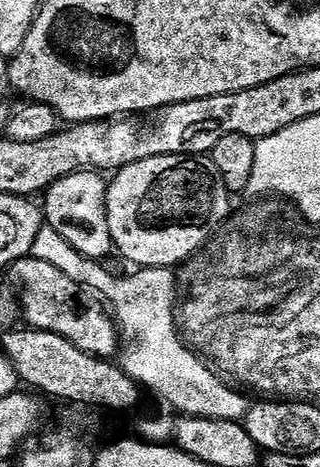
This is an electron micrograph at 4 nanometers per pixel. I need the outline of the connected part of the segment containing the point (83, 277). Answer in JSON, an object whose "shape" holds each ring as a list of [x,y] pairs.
{"shape":[[[46,224],[40,227],[38,236],[34,236],[34,248],[31,257],[46,260],[46,264],[54,264],[54,268],[58,268],[58,272],[62,272],[62,276],[70,276],[70,280],[74,280],[85,291],[97,290],[109,302],[107,305],[114,315],[114,321],[122,331],[123,341],[127,343],[119,355],[119,365],[123,366],[127,374],[134,381],[139,382],[145,391],[153,390],[162,401],[169,402],[176,409],[173,411],[187,412],[199,418],[240,420],[248,413],[249,399],[246,400],[242,395],[235,394],[231,390],[233,387],[215,369],[205,365],[189,349],[183,337],[178,333],[178,314],[176,311],[178,306],[178,278],[171,269],[162,266],[136,268],[131,271],[133,274],[128,274],[125,278],[115,278],[110,271],[102,267],[104,265],[97,259],[82,256],[82,252],[70,248],[70,244],[66,244],[66,240],[62,240],[62,236],[58,236],[58,232],[54,232],[54,228],[50,228]]]}

